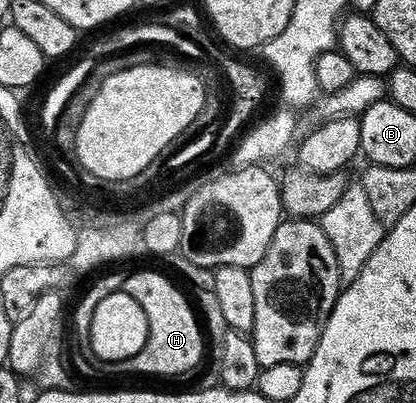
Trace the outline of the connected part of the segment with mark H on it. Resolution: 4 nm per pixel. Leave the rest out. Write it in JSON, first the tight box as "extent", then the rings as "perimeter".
{"extent":[123,271,207,379],"perimeter":[[[137,271],[126,283],[123,290],[147,313],[149,336],[143,353],[139,353],[127,364],[128,371],[137,375],[150,375],[153,379],[177,379],[189,375],[205,359],[207,335],[203,330],[198,312],[189,304],[189,299],[168,279],[157,271]]]}

